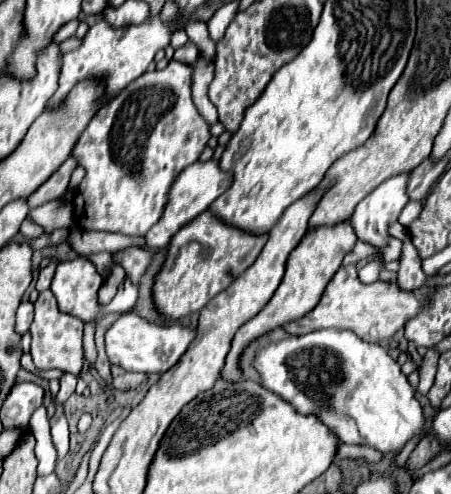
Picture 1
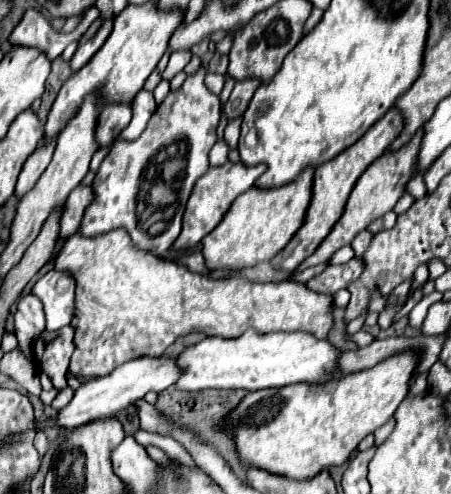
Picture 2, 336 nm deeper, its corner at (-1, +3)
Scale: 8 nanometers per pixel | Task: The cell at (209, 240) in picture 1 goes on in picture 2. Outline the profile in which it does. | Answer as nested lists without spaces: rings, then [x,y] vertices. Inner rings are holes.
[[[304,170],[298,180],[272,188],[272,190],[260,190],[250,188],[240,198],[234,200],[234,204],[228,208],[222,222],[202,238],[202,256],[208,270],[242,270],[248,266],[256,266],[258,262],[268,262],[282,246],[288,244],[288,240],[294,236],[294,232],[300,228],[310,194],[312,194],[312,174],[314,170]]]

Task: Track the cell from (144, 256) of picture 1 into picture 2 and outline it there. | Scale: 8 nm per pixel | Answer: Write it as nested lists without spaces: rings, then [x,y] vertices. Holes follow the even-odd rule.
[[[122,228],[110,230],[96,238],[84,238],[80,234],[66,238],[54,264],[56,270],[68,270],[76,280],[76,312],[72,318],[72,326],[76,328],[76,350],[70,360],[70,372],[78,378],[106,376],[120,364],[136,360],[138,356],[160,356],[178,336],[184,336],[188,332],[236,338],[246,332],[246,328],[256,328],[262,334],[280,330],[304,330],[316,334],[318,338],[328,338],[334,326],[334,300],[328,294],[314,292],[306,284],[292,280],[252,284],[250,280],[238,276],[228,280],[200,276],[184,266],[172,264],[170,260],[162,260],[150,252],[134,248]]]

